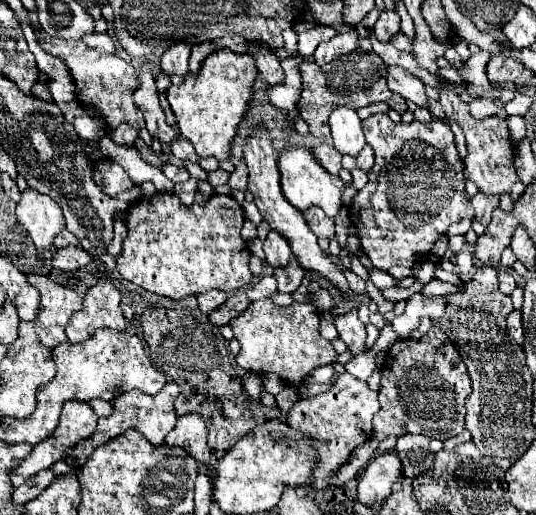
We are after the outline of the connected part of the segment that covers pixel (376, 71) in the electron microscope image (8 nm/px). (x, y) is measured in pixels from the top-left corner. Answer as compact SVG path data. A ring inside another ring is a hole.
M357 50L353 54L345 54L345 58L337 58L337 62L329 62L327 66L317 66L313 60L301 62L301 102L297 110L301 118L309 124L309 130L317 138L329 138L329 114L337 106L363 108L377 102L385 102L389 108L403 114L407 110L405 98L391 92L387 86L387 64L373 52Z

